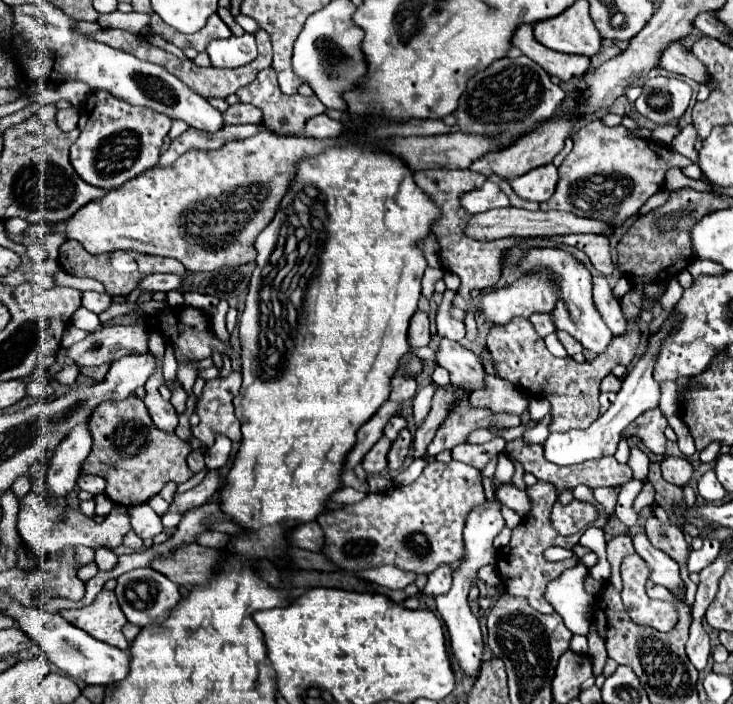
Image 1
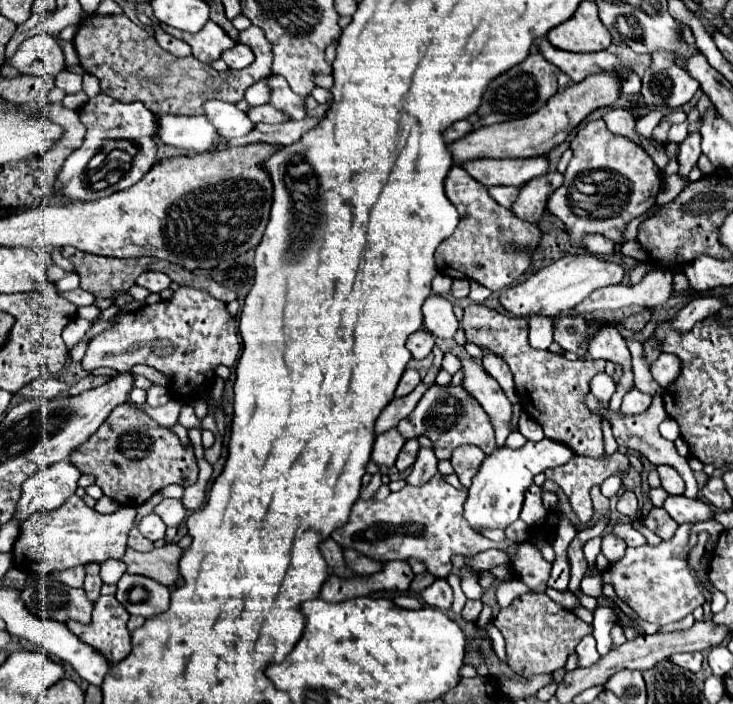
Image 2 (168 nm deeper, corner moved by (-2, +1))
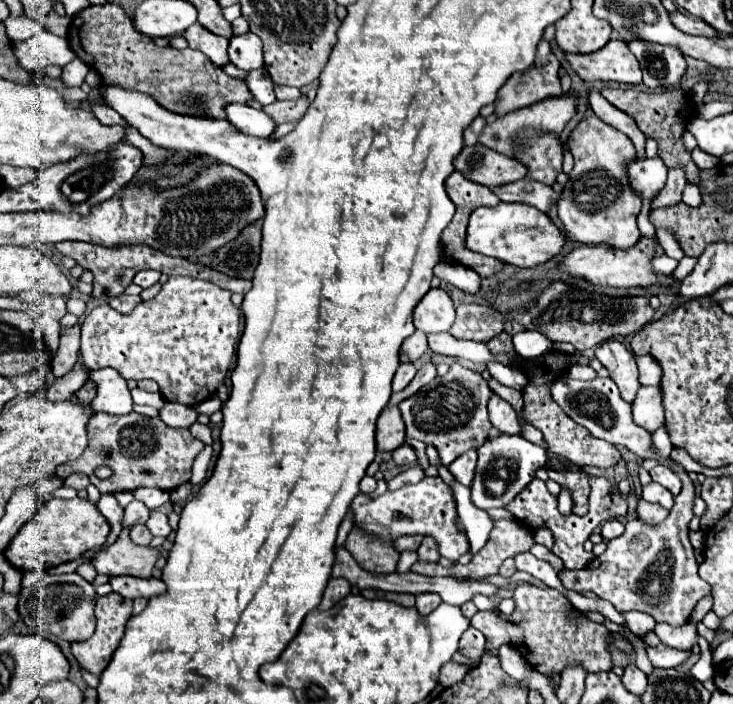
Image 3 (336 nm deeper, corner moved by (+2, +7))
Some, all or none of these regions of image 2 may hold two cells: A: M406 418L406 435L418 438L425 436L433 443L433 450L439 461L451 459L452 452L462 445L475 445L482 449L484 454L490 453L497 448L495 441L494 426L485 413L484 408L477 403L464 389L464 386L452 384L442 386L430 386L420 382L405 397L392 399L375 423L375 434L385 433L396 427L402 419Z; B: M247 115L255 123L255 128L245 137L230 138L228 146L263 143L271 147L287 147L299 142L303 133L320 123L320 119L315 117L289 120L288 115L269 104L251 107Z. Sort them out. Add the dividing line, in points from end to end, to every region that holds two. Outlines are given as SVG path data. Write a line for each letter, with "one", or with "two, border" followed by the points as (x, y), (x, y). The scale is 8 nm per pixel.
A: two, border (428, 388), (416, 403), (406, 417)
B: two, border (289, 120), (276, 123), (257, 122), (255, 124)

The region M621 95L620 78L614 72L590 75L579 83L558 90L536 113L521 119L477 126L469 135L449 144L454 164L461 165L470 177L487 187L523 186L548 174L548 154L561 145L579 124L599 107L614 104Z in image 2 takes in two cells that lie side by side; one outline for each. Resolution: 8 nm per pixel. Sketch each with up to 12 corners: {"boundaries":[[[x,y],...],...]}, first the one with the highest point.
{"boundaries":[[[590,75],[536,113],[477,126],[450,143],[454,164],[547,157],[592,111],[620,78]],[[547,157],[461,163],[487,187],[523,186],[548,174]]]}

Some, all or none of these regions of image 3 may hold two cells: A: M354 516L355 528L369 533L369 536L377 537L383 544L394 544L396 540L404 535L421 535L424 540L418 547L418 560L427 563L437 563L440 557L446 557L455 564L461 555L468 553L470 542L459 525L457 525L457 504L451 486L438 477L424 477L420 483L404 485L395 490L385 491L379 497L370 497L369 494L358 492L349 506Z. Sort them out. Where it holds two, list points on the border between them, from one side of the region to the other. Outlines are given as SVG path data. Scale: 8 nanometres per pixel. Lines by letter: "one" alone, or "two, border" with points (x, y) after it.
A: two, border (424, 538), (429, 537), (436, 544), (440, 556)

